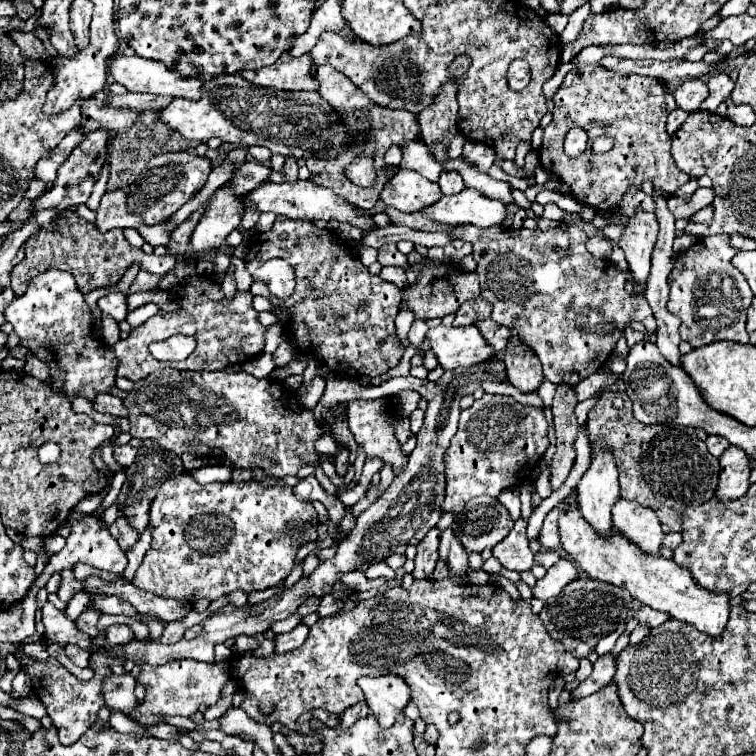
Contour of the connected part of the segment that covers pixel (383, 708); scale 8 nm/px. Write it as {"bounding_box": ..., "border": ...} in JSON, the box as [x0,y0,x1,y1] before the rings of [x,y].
{"bounding_box":[359,676,411,728],"border":[[[361,676],[359,688],[365,694],[365,702],[371,708],[371,712],[377,716],[379,724],[389,728],[395,718],[403,712],[411,698],[411,690],[407,682],[399,676]]]}

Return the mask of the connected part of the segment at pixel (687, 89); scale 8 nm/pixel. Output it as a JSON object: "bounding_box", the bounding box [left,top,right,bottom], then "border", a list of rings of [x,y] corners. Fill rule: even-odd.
{"bounding_box":[673,80,709,112],"border":[[[687,80],[673,92],[675,102],[685,112],[697,112],[701,108],[701,102],[709,96],[709,88],[703,80]]]}

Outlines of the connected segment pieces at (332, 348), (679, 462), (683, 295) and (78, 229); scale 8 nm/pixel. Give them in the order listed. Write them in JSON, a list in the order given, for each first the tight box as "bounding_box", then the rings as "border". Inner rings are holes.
[{"bounding_box":[248,218,405,378],"border":[[[277,218],[269,232],[253,234],[248,246],[249,253],[255,253],[249,257],[255,256],[260,263],[283,258],[295,270],[297,286],[293,296],[285,300],[271,298],[271,302],[289,312],[289,334],[305,354],[319,358],[335,374],[349,378],[381,376],[399,364],[405,346],[397,338],[395,316],[403,292],[395,284],[383,282],[383,278],[373,278],[361,260],[335,240],[335,234],[307,220]]]},{"bounding_box":[587,390,719,532],"border":[[[603,390],[597,404],[591,408],[587,418],[587,430],[591,442],[595,446],[609,446],[615,454],[617,468],[619,468],[619,482],[621,482],[621,496],[627,500],[635,500],[643,506],[649,506],[661,520],[663,532],[681,532],[681,516],[683,510],[689,506],[703,504],[715,496],[717,480],[719,480],[719,460],[709,454],[703,440],[697,438],[695,428],[689,426],[643,426],[633,418],[631,400],[625,392],[611,392]],[[621,396],[625,400],[623,408],[613,408],[613,400]]]},{"bounding_box":[667,234,753,348],"border":[[[719,234],[697,240],[689,250],[679,254],[673,264],[673,270],[669,274],[671,294],[667,310],[681,318],[681,340],[689,342],[693,348],[717,340],[749,344],[745,318],[753,300],[753,292],[743,274],[731,264],[731,258],[737,252],[739,250],[731,246],[729,236]]]},{"bounding_box":[11,212,175,296],"border":[[[69,212],[67,218],[63,218],[59,222],[59,228],[55,232],[45,232],[41,230],[39,234],[33,234],[27,244],[25,244],[25,258],[15,266],[15,270],[11,272],[11,286],[15,290],[17,296],[21,296],[23,292],[27,292],[29,282],[51,268],[59,268],[59,270],[67,270],[75,276],[77,286],[83,294],[97,290],[101,286],[111,286],[117,284],[121,280],[121,276],[125,274],[127,266],[139,260],[141,268],[153,274],[167,274],[173,268],[175,256],[155,256],[155,254],[143,254],[139,248],[133,248],[125,234],[123,228],[115,228],[111,232],[101,234],[93,224],[89,224],[87,220],[83,220],[81,216]]]}]

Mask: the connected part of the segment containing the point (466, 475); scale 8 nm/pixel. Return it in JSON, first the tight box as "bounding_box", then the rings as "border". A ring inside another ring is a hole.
{"bounding_box":[441,394,549,514],"border":[[[485,394],[483,398],[475,400],[471,408],[461,410],[459,430],[451,438],[451,446],[447,448],[447,454],[445,454],[447,482],[445,482],[445,502],[441,506],[441,512],[459,514],[459,510],[463,510],[463,506],[475,496],[487,494],[497,498],[509,486],[517,486],[525,482],[531,476],[535,464],[543,458],[547,446],[549,446],[547,420],[541,408],[525,408],[517,404],[511,396],[503,396],[503,394]]]}

